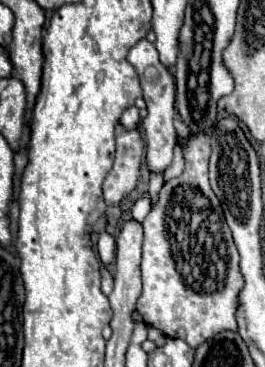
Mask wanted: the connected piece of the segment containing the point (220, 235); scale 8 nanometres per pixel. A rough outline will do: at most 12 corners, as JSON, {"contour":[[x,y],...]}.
{"contour":[[210,137],[144,218],[144,324],[198,348],[236,330],[238,250]]}

